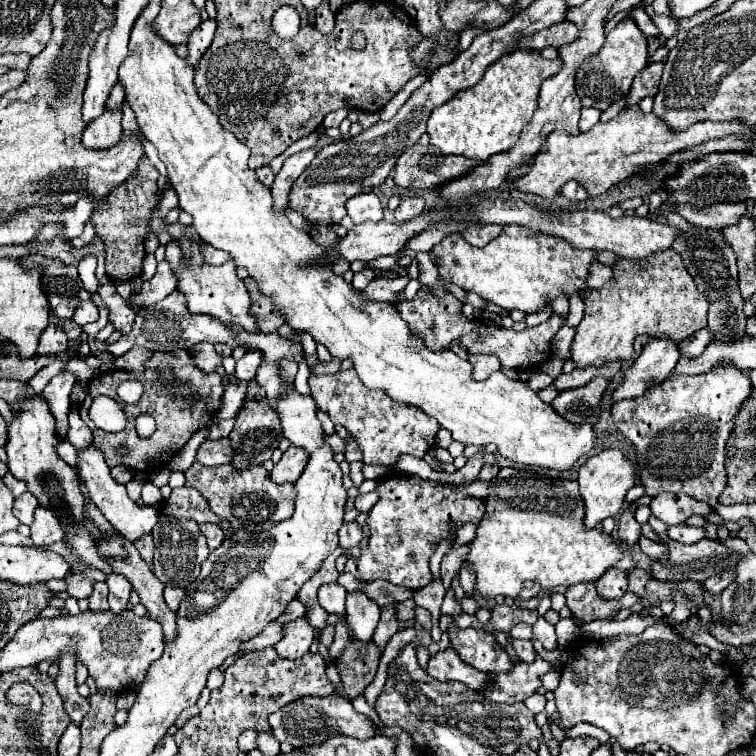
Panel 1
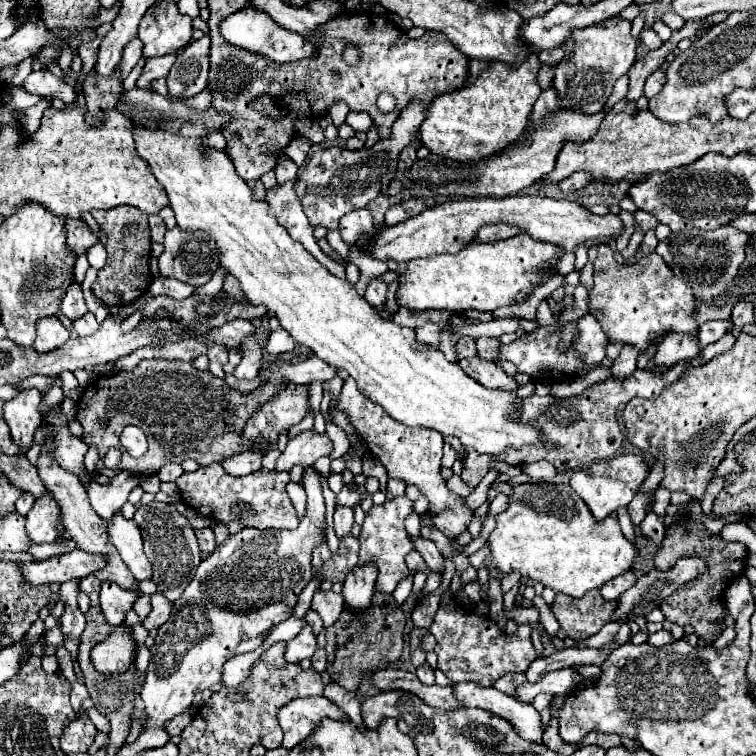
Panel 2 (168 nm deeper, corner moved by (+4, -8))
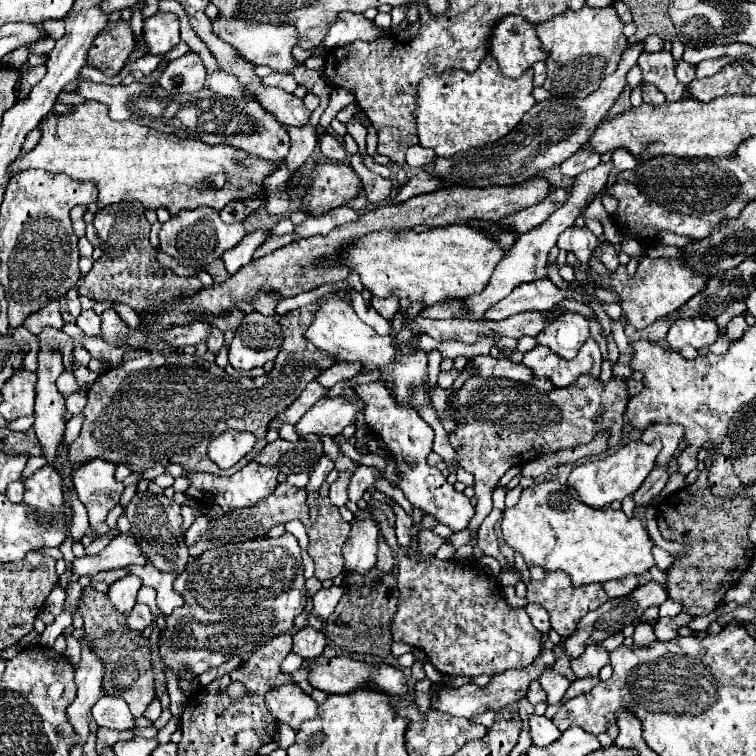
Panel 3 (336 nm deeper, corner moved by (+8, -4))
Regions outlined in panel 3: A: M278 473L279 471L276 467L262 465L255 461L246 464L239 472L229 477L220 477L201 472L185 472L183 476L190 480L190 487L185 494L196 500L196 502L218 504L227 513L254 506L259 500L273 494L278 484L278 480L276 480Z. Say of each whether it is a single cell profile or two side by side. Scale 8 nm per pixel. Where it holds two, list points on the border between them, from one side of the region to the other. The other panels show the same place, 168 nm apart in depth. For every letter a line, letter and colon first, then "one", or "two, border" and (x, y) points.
A: one

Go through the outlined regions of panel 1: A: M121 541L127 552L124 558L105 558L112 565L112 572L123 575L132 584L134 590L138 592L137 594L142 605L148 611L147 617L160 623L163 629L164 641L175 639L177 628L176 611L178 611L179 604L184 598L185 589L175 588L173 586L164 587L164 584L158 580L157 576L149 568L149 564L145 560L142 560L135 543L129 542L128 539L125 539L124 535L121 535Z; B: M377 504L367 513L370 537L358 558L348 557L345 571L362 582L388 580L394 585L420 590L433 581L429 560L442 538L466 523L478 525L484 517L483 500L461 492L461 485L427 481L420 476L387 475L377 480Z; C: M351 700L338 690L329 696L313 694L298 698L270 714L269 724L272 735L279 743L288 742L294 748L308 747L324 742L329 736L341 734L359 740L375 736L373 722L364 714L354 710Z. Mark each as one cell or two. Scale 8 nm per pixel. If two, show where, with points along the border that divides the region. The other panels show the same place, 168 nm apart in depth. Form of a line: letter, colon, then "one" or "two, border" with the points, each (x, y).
A: two, border (165, 587), (162, 592), (163, 600), (175, 613)
B: one
C: one

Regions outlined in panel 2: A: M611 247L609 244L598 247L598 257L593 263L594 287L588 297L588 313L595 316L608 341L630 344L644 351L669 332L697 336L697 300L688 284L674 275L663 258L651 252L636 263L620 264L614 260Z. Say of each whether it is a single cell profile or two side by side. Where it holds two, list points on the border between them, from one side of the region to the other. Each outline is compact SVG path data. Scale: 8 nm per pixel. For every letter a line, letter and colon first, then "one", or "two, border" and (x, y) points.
A: one

